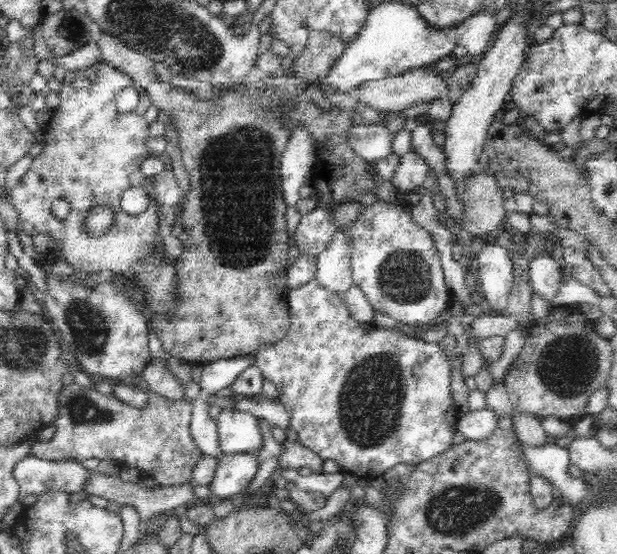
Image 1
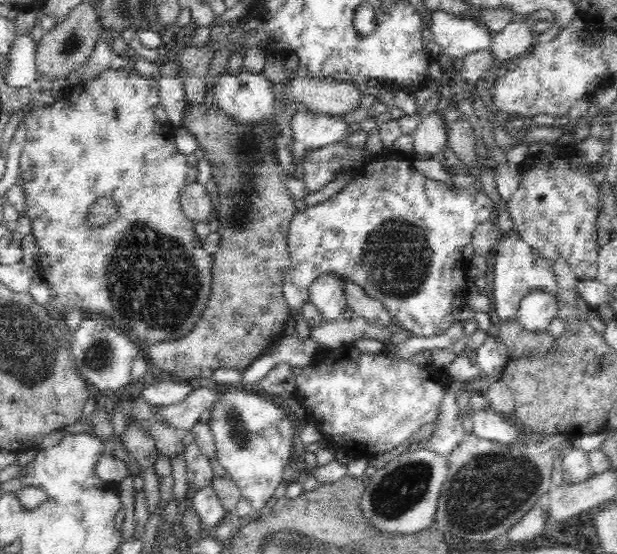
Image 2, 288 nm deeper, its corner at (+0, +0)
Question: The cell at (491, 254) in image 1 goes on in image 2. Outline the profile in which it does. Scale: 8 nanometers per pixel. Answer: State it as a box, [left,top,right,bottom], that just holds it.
[494,230,560,322]

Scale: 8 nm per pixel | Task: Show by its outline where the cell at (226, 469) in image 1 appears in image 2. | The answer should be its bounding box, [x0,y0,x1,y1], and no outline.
[192,484,230,534]

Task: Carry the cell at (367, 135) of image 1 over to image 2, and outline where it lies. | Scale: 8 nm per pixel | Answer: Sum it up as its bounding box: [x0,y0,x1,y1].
[290,112,350,150]

